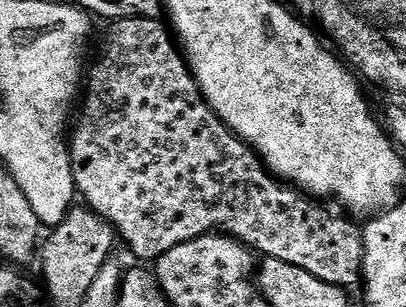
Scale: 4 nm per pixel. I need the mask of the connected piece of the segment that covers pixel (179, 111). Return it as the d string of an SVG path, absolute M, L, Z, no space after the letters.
M158 17L154 18L120 18L112 21L99 46L99 59L90 63L85 74L85 89L81 94L83 107L79 110L79 123L75 126L75 135L69 138L69 153L71 156L71 171L75 188L80 199L84 198L86 205L95 213L100 214L110 226L115 227L115 233L120 239L127 241L127 246L139 258L158 260L165 252L177 248L182 242L200 238L206 234L216 232L230 236L236 242L243 243L252 251L262 253L262 257L276 258L286 264L296 265L311 273L317 280L328 282L340 288L347 286L358 287L363 272L363 235L360 227L354 226L352 219L347 216L338 218L327 210L322 210L318 201L312 200L308 195L276 180L269 173L262 161L253 153L250 146L242 138L235 137L235 133L214 114L211 107L203 100L199 86L184 59L177 51L176 43L169 33L168 27L159 23Z

